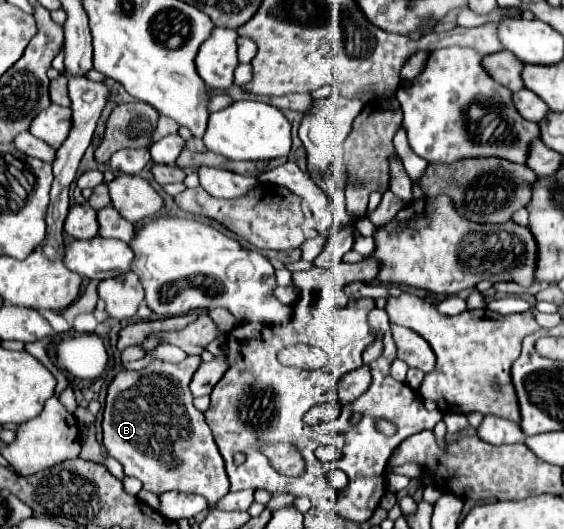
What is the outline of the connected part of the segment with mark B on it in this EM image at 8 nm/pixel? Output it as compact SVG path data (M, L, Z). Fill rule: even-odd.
M187 356L183 362L177 364L165 360L151 360L139 372L119 372L107 386L101 428L103 428L103 446L115 460L121 462L123 472L127 476L135 476L143 482L145 490L155 494L167 490L199 494L209 502L209 510L213 510L215 504L229 492L229 480L213 434L203 418L203 412L199 412L193 406L193 396L189 392L189 382L199 364L201 364L199 356Z

